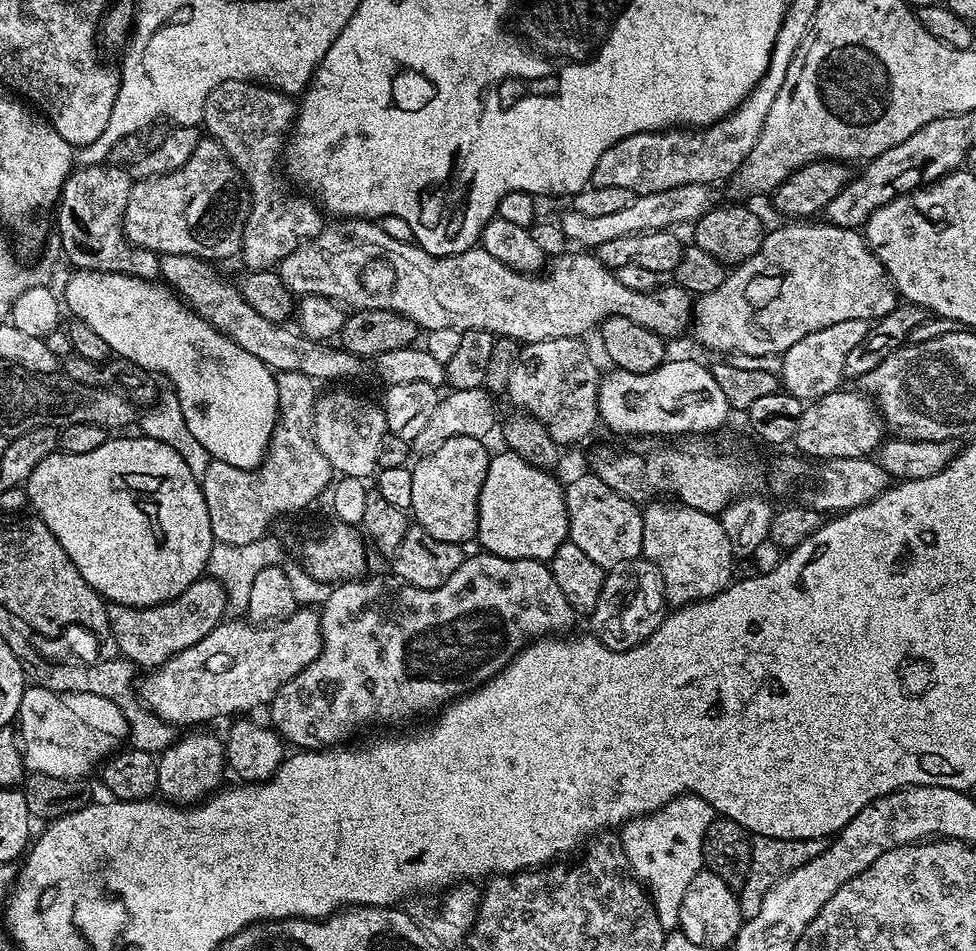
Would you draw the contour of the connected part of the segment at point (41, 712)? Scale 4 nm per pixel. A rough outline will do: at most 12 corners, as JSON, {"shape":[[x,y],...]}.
{"shape":[[25,687],[29,773],[80,780],[128,740],[108,698]]}

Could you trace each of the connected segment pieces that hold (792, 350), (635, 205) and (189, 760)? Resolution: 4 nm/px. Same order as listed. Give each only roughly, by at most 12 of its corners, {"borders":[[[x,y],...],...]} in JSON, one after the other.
{"borders":[[[867,320],[834,322],[780,356],[780,383],[811,402],[837,391]],[[707,184],[636,196],[590,218],[565,211],[564,236],[584,250],[635,232],[672,230],[713,207]],[[192,730],[156,761],[159,795],[199,804],[226,776],[224,740]]]}

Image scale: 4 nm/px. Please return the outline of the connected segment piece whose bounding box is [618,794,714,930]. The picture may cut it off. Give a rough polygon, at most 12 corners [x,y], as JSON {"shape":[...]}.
{"shape":[[685,794],[619,829],[666,930],[704,868],[713,819]]}

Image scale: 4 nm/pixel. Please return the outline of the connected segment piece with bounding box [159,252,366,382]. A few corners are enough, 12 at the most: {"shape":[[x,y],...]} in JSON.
{"shape":[[190,254],[159,257],[163,283],[273,373],[313,382],[366,364],[262,318],[235,283]]}

